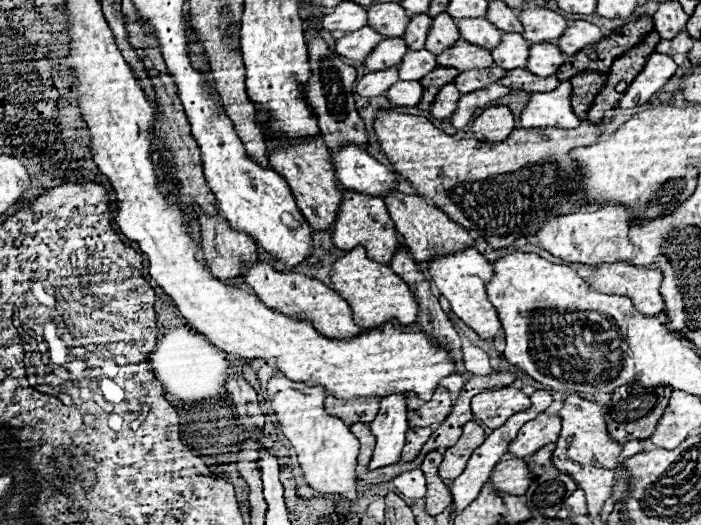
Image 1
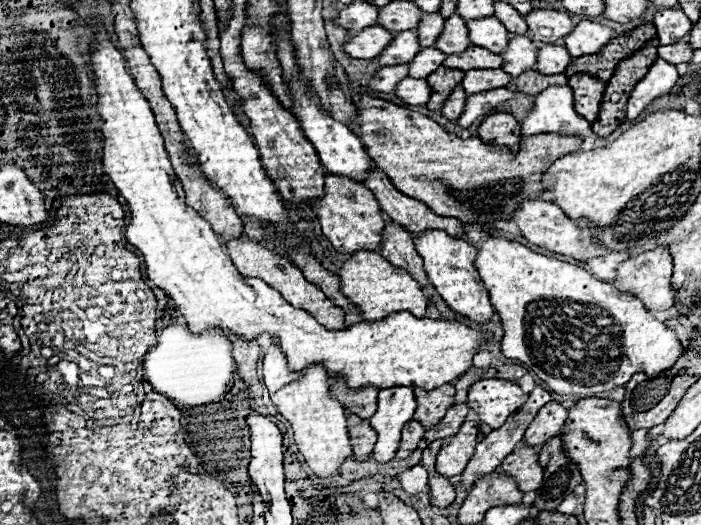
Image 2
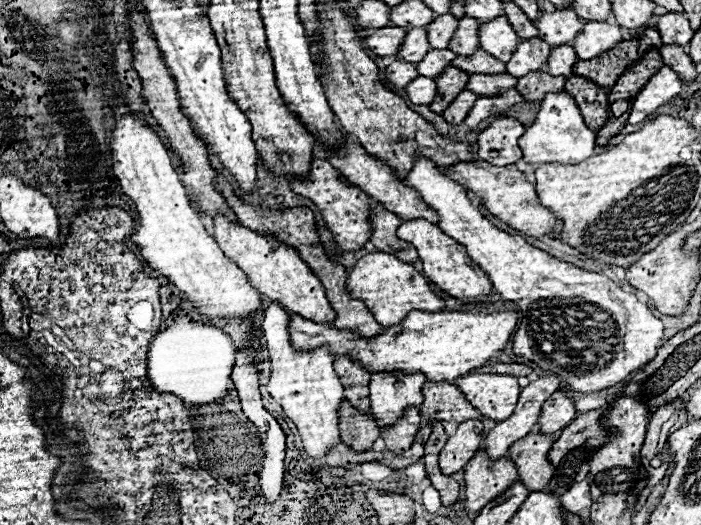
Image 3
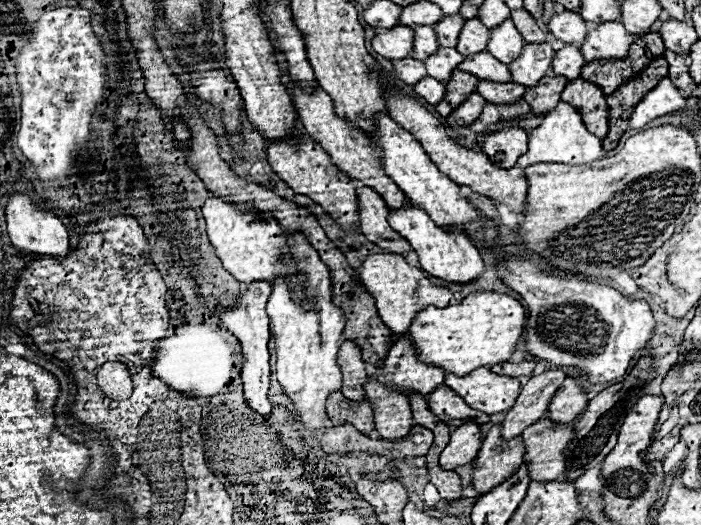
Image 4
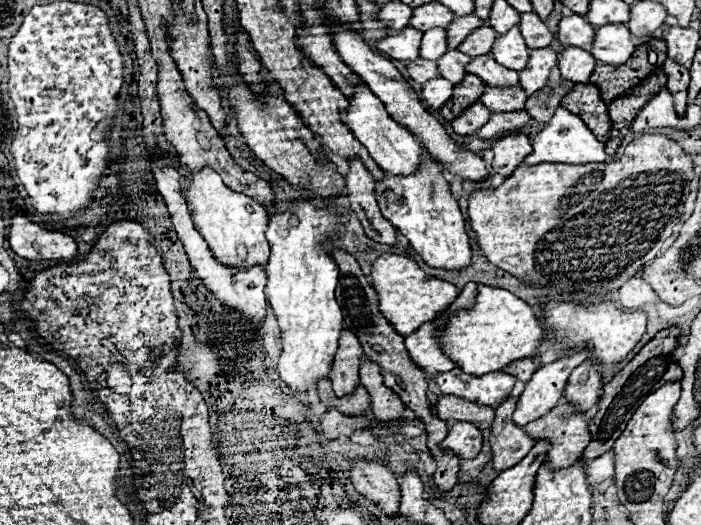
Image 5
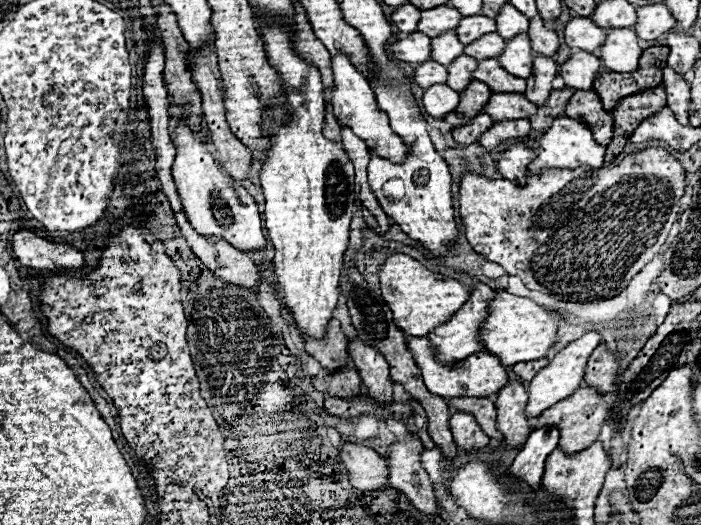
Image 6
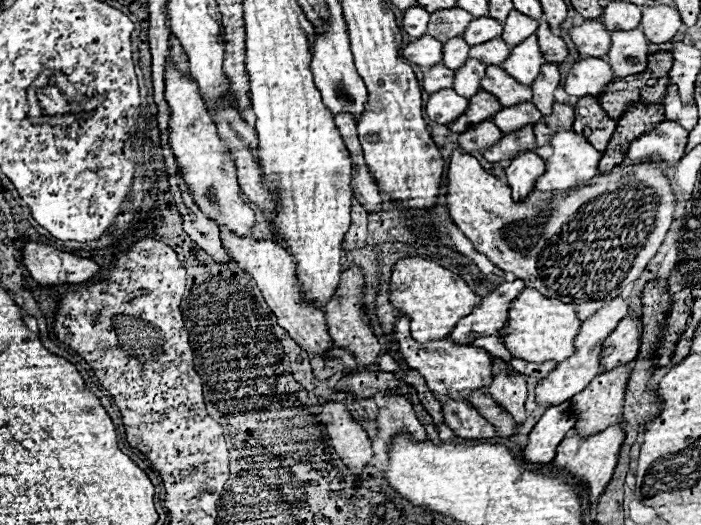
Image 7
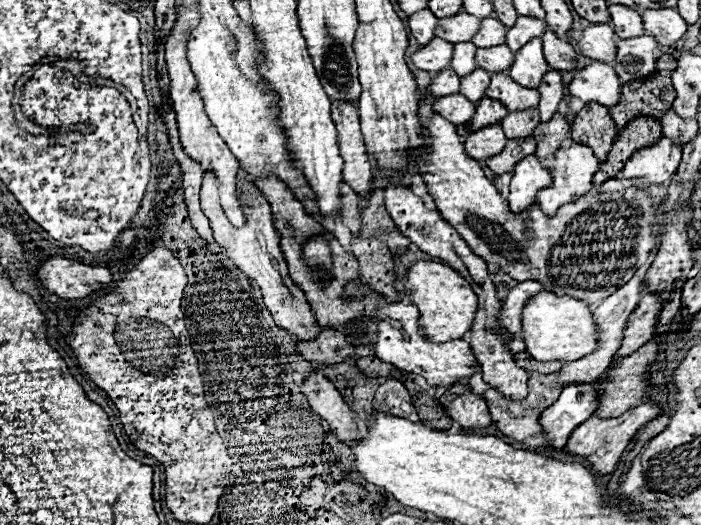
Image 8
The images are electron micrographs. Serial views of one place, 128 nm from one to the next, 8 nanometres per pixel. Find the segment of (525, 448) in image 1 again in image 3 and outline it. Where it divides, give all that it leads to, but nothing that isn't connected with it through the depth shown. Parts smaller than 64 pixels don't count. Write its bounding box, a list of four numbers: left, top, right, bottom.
[538,390,576,434]

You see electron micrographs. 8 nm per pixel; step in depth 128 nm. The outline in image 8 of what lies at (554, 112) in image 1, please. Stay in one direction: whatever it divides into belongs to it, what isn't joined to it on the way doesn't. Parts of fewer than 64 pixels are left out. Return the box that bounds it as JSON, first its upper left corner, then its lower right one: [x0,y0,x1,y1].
[536,140,600,216]

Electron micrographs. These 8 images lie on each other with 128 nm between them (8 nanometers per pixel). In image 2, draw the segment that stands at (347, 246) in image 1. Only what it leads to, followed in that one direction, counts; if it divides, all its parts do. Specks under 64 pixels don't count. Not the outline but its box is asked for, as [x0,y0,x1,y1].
[314,174,386,254]

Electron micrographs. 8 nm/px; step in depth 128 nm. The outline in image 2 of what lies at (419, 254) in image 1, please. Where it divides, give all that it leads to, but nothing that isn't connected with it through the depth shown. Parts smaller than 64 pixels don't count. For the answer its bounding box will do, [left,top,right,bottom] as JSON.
[364,170,464,238]

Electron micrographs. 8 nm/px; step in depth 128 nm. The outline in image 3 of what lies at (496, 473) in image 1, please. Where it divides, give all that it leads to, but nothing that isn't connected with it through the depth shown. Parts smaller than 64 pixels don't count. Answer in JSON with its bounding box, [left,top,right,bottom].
[508,432,558,492]

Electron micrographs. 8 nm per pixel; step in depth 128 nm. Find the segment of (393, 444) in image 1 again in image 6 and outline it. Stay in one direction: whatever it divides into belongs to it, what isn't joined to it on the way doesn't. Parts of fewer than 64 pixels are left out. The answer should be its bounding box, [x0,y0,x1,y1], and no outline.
[424,282,496,364]

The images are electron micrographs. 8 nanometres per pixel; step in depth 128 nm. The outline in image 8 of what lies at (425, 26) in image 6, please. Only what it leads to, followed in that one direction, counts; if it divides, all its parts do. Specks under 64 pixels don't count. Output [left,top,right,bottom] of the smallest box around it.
[436,12,480,42]

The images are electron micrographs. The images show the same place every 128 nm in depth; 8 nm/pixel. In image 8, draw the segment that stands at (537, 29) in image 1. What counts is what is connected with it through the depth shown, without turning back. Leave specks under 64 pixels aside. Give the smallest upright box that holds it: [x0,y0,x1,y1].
[578,24,616,64]

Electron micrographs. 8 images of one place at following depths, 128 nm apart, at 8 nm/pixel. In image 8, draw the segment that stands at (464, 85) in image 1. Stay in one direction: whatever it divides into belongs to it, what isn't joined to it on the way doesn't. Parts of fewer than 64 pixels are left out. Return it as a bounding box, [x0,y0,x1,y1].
[500,108,540,138]

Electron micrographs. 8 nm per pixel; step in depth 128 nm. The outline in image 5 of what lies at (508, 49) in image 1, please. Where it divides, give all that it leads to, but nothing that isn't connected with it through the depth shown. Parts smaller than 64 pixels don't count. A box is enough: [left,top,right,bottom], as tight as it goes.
[518,48,558,94]

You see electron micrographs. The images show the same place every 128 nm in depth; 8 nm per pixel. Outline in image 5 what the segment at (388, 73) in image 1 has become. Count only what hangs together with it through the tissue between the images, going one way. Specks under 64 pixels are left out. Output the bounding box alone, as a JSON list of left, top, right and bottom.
[406,58,440,84]

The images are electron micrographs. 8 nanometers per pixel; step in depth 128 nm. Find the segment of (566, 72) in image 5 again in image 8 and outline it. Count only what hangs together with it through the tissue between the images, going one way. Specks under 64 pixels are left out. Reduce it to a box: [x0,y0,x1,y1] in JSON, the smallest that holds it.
[568,62,620,106]

